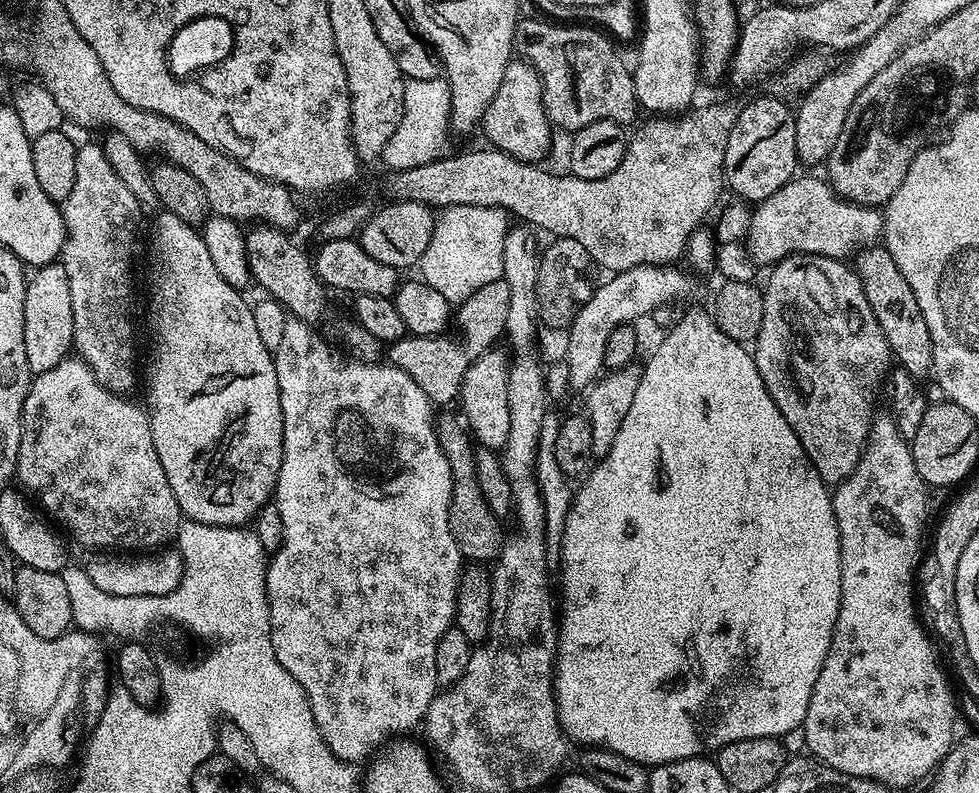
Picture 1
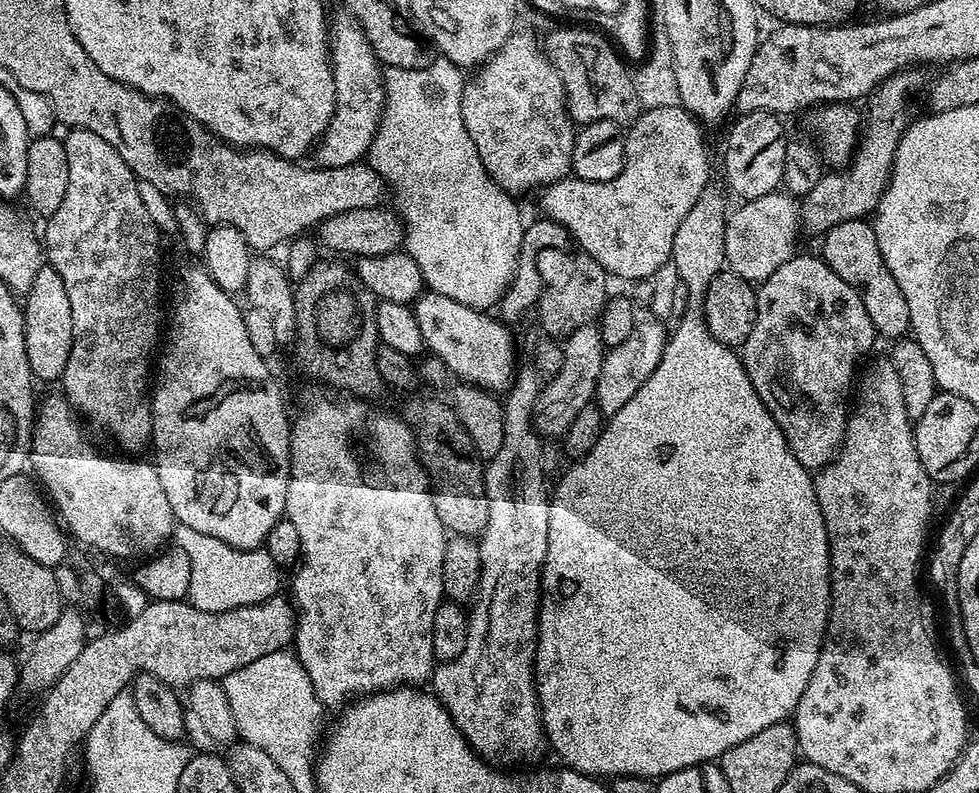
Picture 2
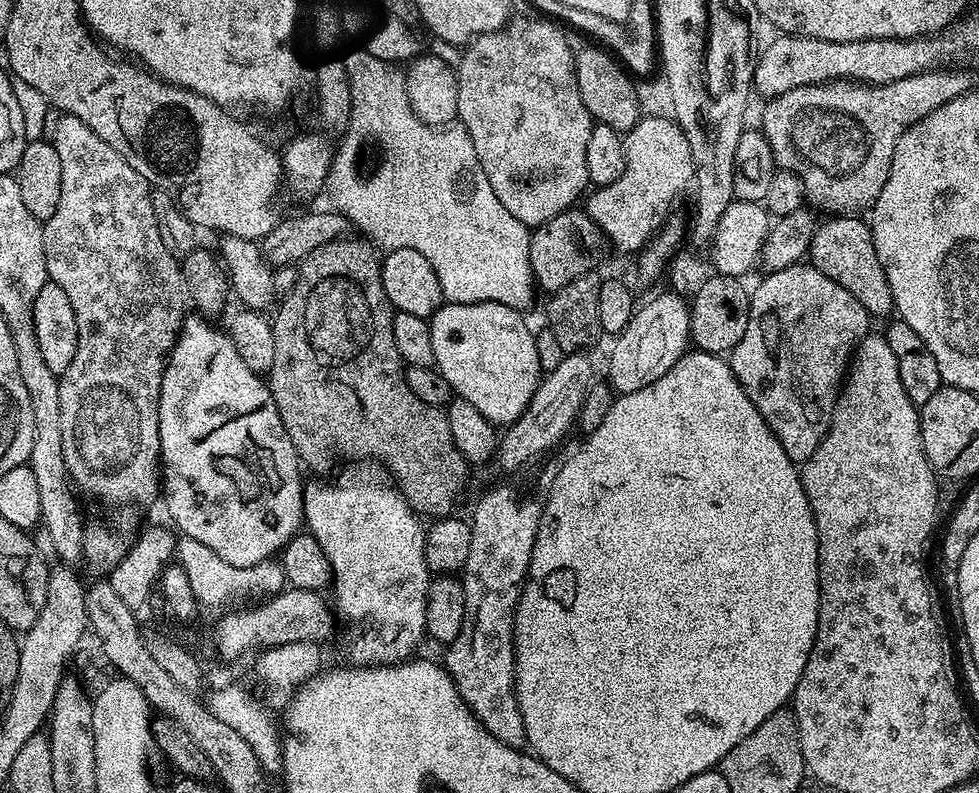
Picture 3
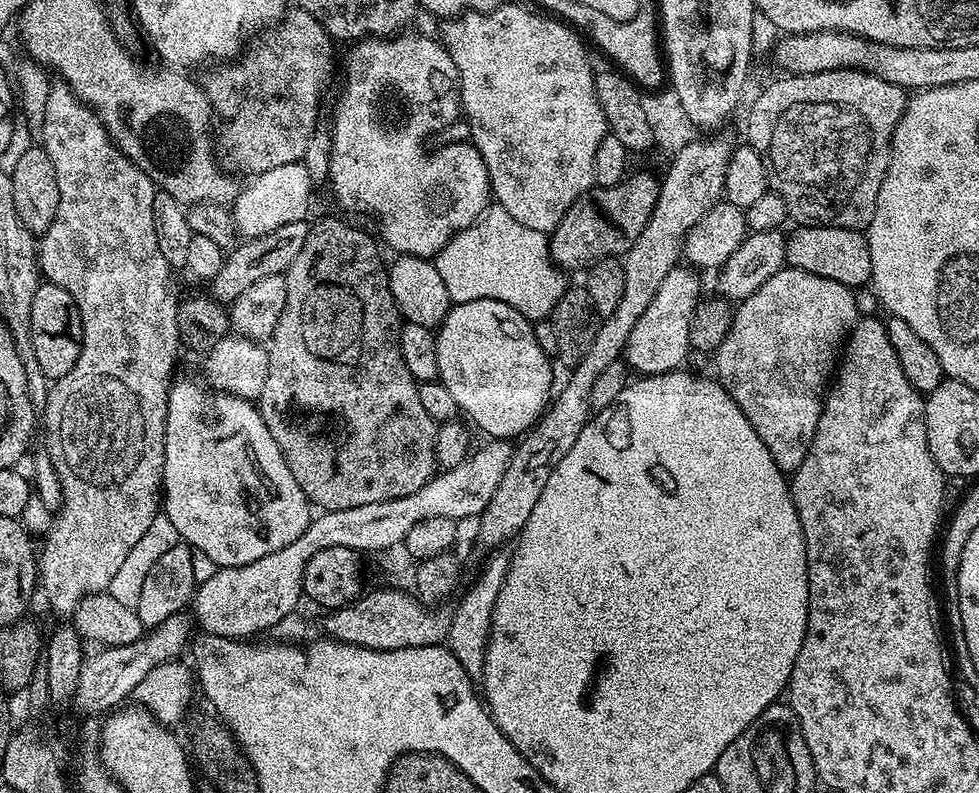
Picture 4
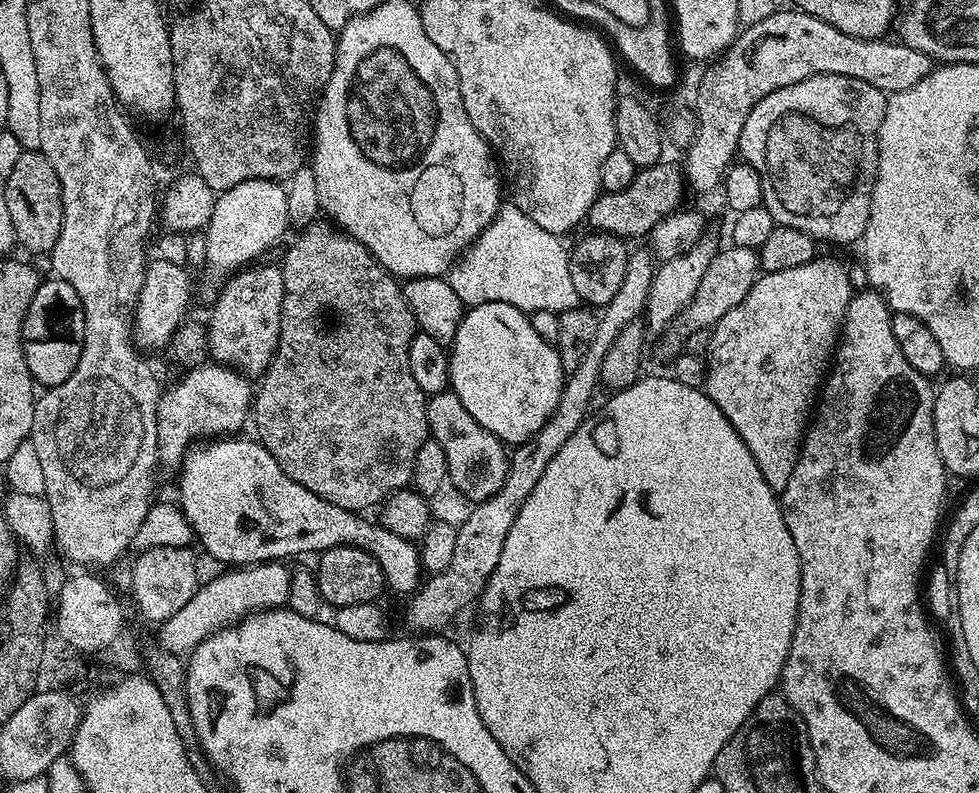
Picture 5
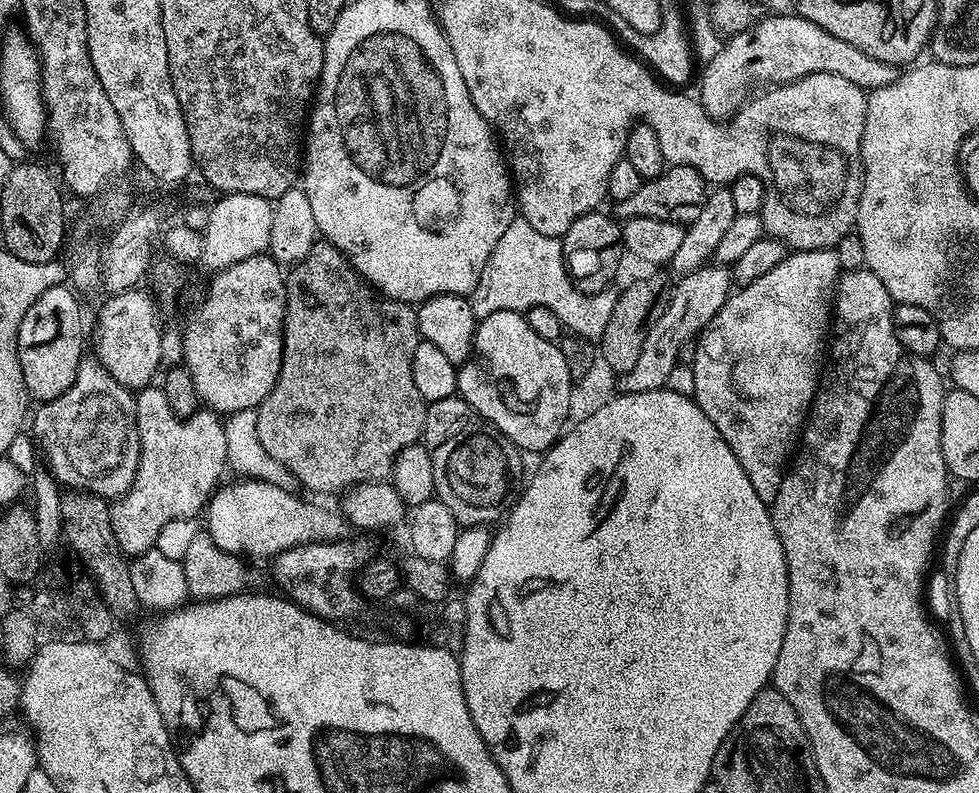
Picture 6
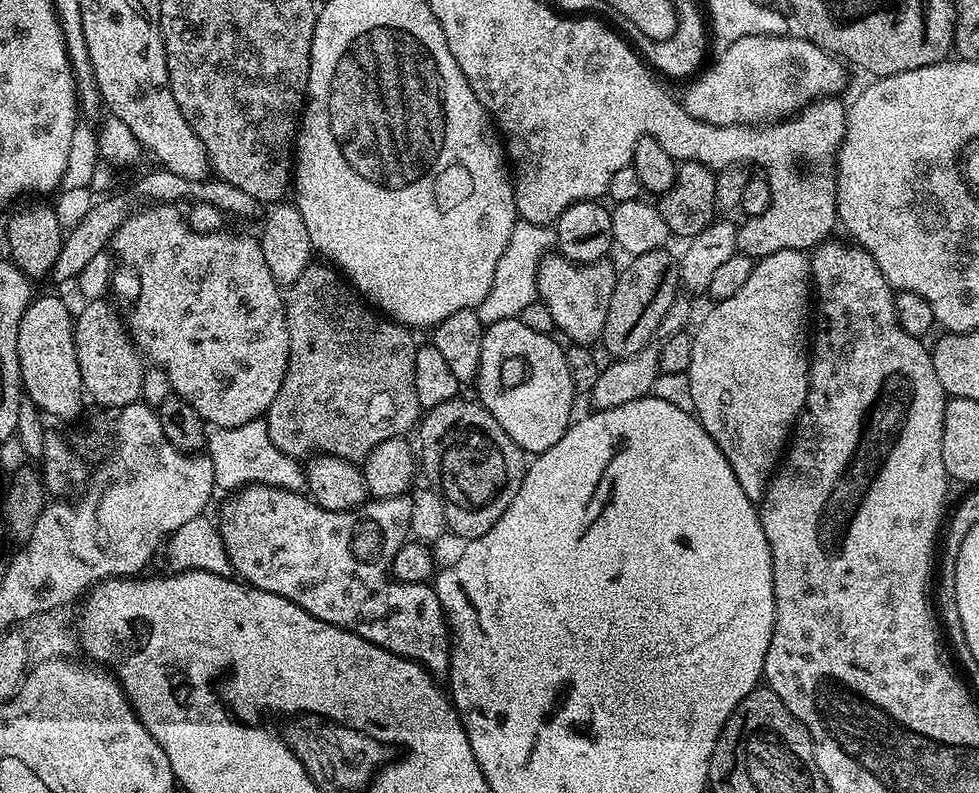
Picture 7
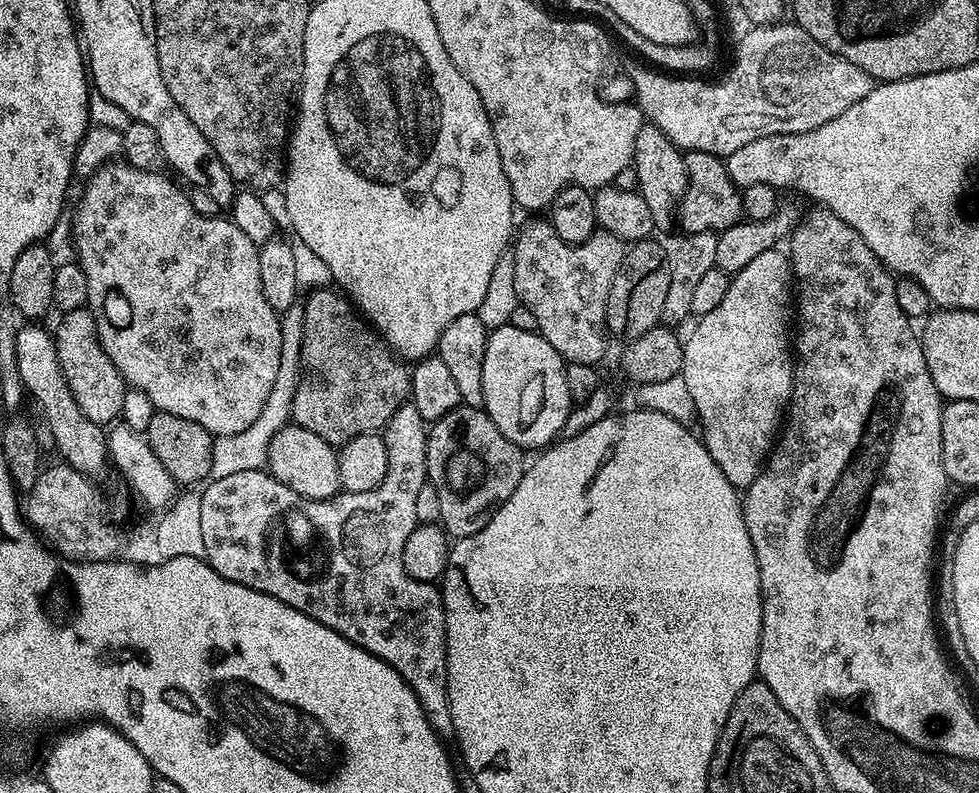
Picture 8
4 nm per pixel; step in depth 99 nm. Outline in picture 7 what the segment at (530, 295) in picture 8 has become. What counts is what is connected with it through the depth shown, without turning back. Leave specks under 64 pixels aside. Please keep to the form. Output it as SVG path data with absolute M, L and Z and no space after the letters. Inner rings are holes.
M559 254L545 255L536 271L536 290L543 300L556 328L569 336L572 344L592 346L603 337L606 326L606 310L610 310L610 298L618 275L617 269L608 265L607 259L592 264L576 264Z

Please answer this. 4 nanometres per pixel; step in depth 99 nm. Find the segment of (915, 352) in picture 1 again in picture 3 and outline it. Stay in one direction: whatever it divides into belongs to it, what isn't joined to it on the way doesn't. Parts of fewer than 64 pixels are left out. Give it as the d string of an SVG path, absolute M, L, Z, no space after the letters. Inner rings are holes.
M840 214L821 223L810 242L807 259L826 278L838 282L842 290L850 290L858 302L867 310L869 317L893 315L896 303L890 290L890 282L886 282L886 270L882 270L882 262L878 262L878 250L874 250L874 238L867 219L856 214Z

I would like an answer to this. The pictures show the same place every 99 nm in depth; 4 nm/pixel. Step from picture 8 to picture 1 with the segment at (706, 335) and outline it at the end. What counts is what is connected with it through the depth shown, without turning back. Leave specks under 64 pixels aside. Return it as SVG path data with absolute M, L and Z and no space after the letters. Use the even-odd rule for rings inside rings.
M797 254L787 256L771 269L772 277L768 280L768 288L763 289L765 313L762 317L762 326L754 341L754 355L758 374L762 374L762 382L766 382L766 390L770 398L774 398L774 406L782 410L782 418L790 422L790 430L798 434L798 442L802 442L802 450L806 450L808 461L818 470L818 474L829 486L841 484L858 466L864 448L868 444L868 435L872 433L872 422L878 415L876 399L880 396L880 387L885 387L886 377L894 364L892 351L888 349L886 334L882 334L882 326L878 326L878 318L874 318L874 310L870 310L870 302L866 298L866 290L860 281L855 267L849 266L844 260L831 260L825 256L805 256Z

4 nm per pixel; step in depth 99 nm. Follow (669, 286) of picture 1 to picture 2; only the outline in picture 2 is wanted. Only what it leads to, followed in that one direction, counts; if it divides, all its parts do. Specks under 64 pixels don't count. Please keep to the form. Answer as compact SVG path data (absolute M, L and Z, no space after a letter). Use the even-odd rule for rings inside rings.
M592 324L580 327L565 339L563 345L562 367L554 378L548 380L541 387L532 415L532 424L544 438L548 438L548 436L563 437L565 430L569 428L571 422L574 422L574 417L579 410L593 401L606 351L599 329Z

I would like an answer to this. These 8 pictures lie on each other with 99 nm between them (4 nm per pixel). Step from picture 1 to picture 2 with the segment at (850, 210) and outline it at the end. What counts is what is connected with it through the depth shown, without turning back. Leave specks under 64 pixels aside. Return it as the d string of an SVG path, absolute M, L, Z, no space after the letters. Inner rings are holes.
M783 190L766 194L762 198L745 200L741 208L731 213L726 226L726 250L724 258L727 267L744 280L763 282L778 270L787 260L797 255L796 235L801 235L800 205L797 197Z

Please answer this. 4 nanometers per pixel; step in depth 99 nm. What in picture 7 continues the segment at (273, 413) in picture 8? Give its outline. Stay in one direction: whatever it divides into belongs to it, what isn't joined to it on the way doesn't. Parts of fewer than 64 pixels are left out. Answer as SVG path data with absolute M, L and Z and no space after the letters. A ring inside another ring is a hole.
M263 417L238 427L215 427L207 435L206 454L214 466L216 488L224 489L225 492L235 491L249 484L270 485L298 493L307 489L307 473L303 465L274 446L274 442L270 441L268 423Z

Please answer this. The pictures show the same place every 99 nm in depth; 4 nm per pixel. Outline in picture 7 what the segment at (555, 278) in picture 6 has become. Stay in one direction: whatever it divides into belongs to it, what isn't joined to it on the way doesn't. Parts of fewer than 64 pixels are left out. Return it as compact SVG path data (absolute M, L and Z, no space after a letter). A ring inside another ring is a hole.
M517 219L510 234L510 242L506 242L506 250L502 250L502 258L498 258L498 270L494 270L490 294L486 294L486 298L482 298L480 305L474 309L485 326L519 317L520 312L526 310L532 300L537 299L536 271L553 244L554 232L551 227Z

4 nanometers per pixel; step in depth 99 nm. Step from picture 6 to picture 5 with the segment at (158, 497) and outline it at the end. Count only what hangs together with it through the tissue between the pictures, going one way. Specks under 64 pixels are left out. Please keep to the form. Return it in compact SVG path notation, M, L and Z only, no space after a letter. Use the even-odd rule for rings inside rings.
M205 362L198 368L187 369L180 384L165 391L158 402L159 463L172 470L179 469L184 456L201 438L228 438L250 420L250 409L254 399L254 388L249 377L235 368L215 362Z

